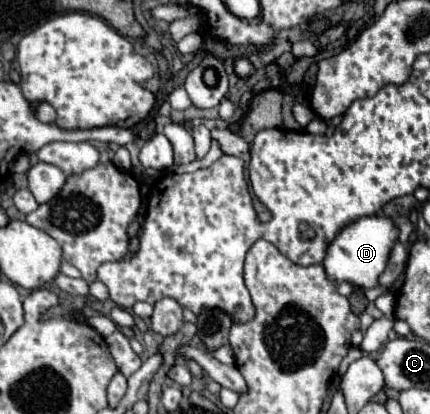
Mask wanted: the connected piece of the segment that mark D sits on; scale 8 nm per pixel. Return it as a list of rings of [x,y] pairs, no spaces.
[[[369,215],[359,217],[357,221],[351,221],[347,227],[343,227],[337,237],[327,245],[323,267],[335,285],[349,283],[357,289],[373,289],[379,285],[379,275],[385,271],[391,249],[395,245],[395,239],[399,239],[399,227],[395,221],[387,215]]]

